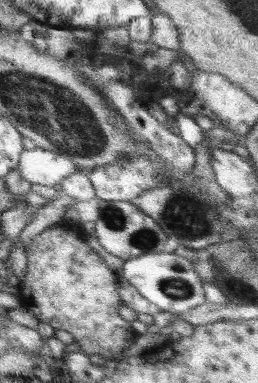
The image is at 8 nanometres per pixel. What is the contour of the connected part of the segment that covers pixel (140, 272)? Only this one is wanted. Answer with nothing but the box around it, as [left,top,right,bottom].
[122,252,206,314]

